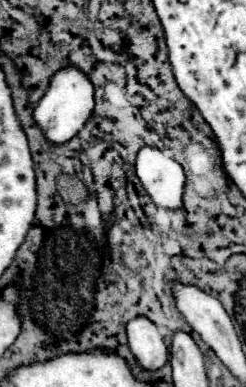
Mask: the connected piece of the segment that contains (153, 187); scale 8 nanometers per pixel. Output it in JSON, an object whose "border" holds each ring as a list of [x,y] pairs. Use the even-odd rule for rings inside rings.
{"border":[[[144,145],[136,157],[136,175],[152,201],[162,209],[182,207],[184,169],[158,147]]]}

